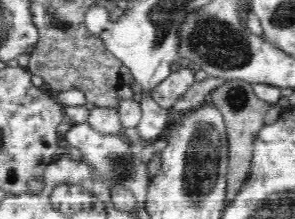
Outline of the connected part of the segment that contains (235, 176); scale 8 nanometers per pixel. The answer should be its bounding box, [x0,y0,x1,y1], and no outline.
[210,78,272,201]

